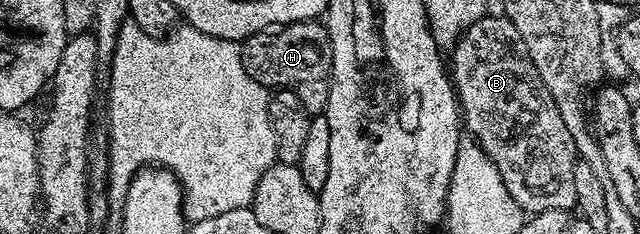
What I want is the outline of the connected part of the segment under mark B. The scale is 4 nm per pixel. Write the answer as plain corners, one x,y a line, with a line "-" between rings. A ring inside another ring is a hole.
504,16
480,18
475,24
464,27
456,46
452,47
451,54
453,54
451,81
457,92
457,101
461,108
464,129
467,131
468,137
481,146
483,152
495,164
495,168
499,172
507,192
511,192
515,204
519,204
522,211
528,212
530,215
547,212
548,210
572,211
577,205
575,180
573,179
573,164
578,161
575,140
571,140
571,132
567,132
567,124
563,124
563,116
559,116
559,108
555,108
555,100
551,96
551,92
547,92
547,84
543,84
543,80
539,77
539,72
531,60
531,52
527,52
527,44
523,44
523,36
519,36
519,28
515,28
515,24
511,24
511,20

